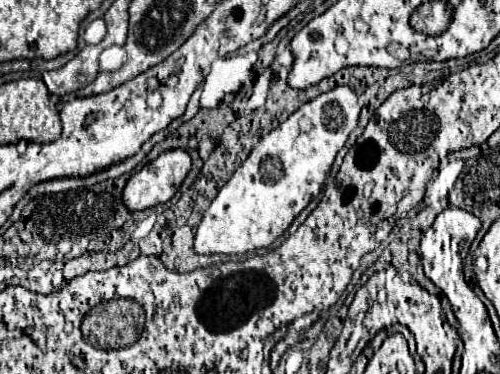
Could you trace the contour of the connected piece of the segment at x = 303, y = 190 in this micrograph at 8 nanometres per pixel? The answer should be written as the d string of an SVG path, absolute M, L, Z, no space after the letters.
M335 86L333 90L319 94L311 102L303 104L283 124L279 124L275 130L263 136L261 142L251 150L247 160L235 170L231 180L213 198L211 206L205 210L203 220L197 228L195 252L197 254L245 254L251 250L267 248L275 238L279 238L291 226L291 222L301 214L301 210L311 202L311 198L321 192L339 148L343 148L349 134L357 126L359 112L361 112L361 106L357 102L355 92L349 86Z

